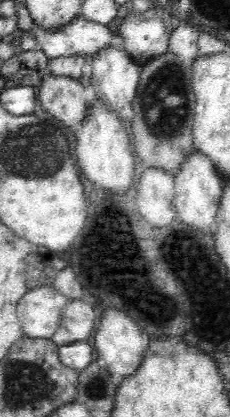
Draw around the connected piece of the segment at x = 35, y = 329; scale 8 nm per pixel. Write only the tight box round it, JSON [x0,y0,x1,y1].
[17,286,68,339]

